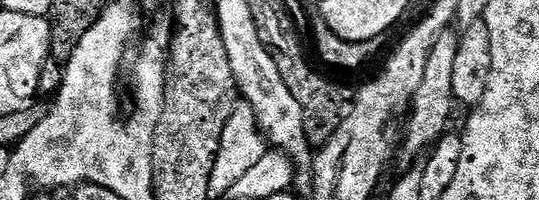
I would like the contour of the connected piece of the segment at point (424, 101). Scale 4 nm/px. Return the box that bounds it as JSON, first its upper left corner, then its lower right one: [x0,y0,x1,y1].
[400,29,459,162]

